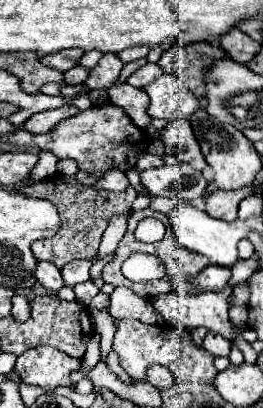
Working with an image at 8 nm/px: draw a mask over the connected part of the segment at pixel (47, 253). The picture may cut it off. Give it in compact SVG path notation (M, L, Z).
M55 175L49 181L41 181L41 183L23 187L19 191L27 193L29 197L45 197L59 209L61 227L59 227L57 235L47 241L35 241L31 245L31 251L37 261L51 261L59 269L63 269L63 265L67 265L69 261L75 261L75 259L93 259L97 245L101 241L101 235L107 229L111 217L129 213L131 203L137 197L137 191L131 185L123 193L115 193L115 191L79 185L79 183L75 183L75 177L69 177L69 175Z

